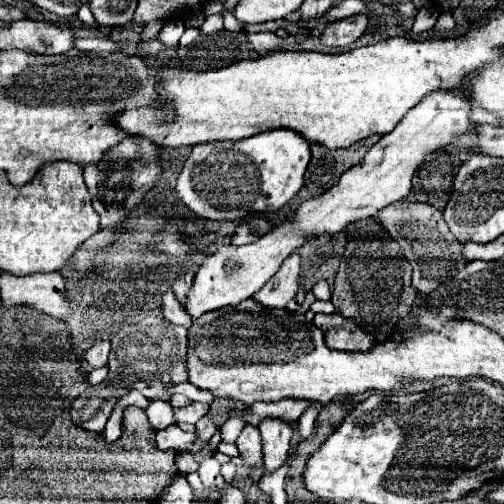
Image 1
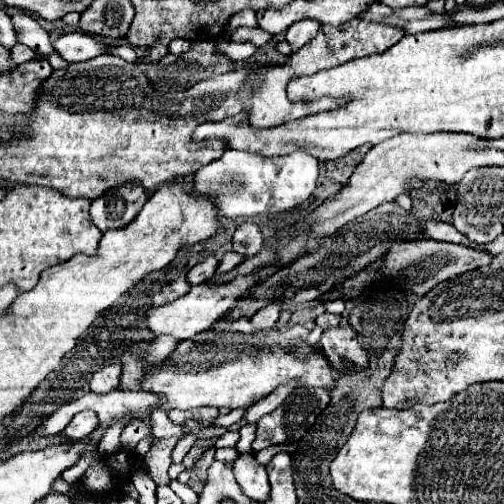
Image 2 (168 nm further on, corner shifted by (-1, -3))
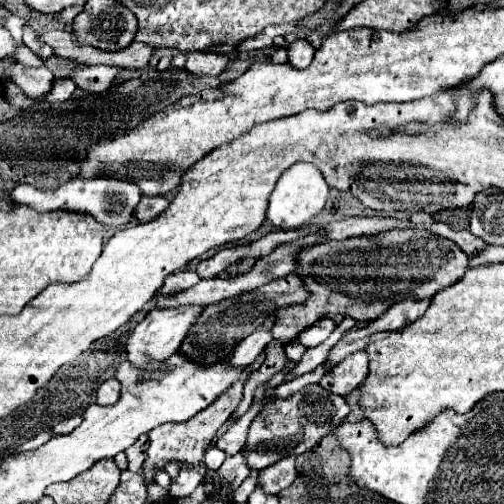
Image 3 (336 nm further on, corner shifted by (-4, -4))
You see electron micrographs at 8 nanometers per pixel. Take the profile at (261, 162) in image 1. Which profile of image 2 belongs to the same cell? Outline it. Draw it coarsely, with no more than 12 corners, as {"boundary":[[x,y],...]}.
{"boundary":[[228,149],[194,187],[222,217],[284,213],[314,193],[318,161]]}

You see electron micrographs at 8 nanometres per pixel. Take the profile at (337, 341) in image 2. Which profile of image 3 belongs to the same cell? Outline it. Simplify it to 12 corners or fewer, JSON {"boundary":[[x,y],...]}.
{"boundary":[[365,350],[333,366],[321,386],[339,396],[351,394],[369,372]]}

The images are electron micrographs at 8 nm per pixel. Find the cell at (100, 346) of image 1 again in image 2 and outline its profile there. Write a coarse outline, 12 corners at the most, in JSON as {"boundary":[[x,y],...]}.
{"boundary":[[106,365],[90,379],[94,393],[110,393],[120,385],[120,365]]}

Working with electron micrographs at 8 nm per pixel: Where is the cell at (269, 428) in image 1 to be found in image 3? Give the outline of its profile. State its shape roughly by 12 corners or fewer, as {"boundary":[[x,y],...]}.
{"boundary":[[287,456],[259,474],[269,494],[295,480],[295,458]]}

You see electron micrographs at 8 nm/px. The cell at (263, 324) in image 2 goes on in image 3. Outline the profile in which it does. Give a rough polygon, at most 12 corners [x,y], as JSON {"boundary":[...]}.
{"boundary":[[255,330],[233,352],[231,364],[251,364],[271,342],[271,330]]}

